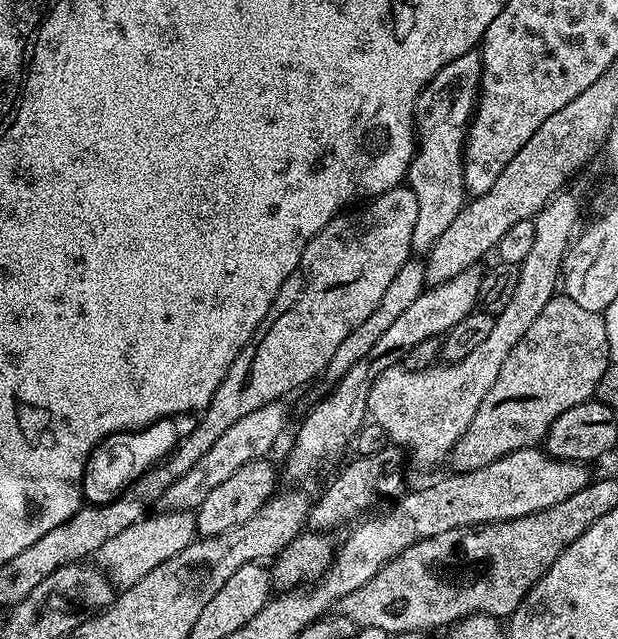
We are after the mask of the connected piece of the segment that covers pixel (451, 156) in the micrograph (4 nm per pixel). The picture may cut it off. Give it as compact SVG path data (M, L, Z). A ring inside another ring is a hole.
M474 51L459 55L438 71L425 84L415 106L415 152L407 174L408 188L419 199L419 215L415 219L415 231L411 235L413 253L424 255L447 231L455 215L467 204L467 190L463 179L465 158L465 134L481 87L481 54Z

